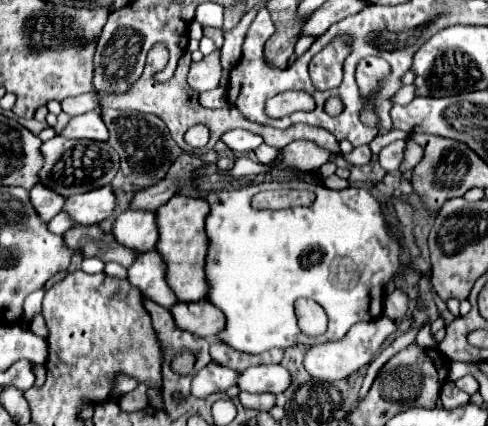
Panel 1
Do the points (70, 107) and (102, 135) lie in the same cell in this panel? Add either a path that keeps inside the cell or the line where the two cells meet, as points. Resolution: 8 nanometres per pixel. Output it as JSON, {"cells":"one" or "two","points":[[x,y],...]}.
{"cells":"two","points":[[70,118],[82,113],[87,113],[88,111],[93,110],[93,108],[99,106]]}

